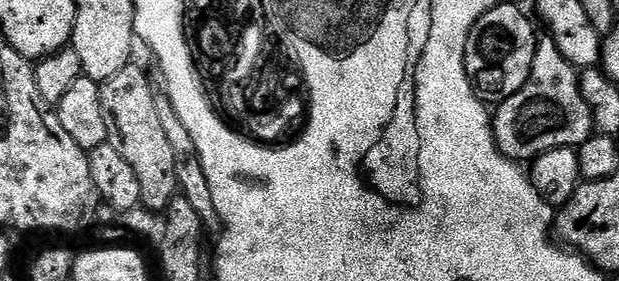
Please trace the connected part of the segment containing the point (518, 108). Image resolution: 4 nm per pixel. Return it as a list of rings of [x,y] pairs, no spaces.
[[[552,38],[538,39],[535,62],[531,66],[531,74],[527,78],[527,82],[514,96],[496,105],[495,115],[492,117],[491,123],[493,137],[497,140],[497,149],[508,160],[518,162],[532,162],[543,153],[556,148],[580,149],[581,145],[594,135],[593,111],[589,109],[581,93],[578,69],[565,60],[559,46]]]

